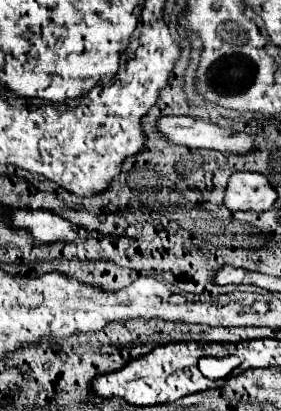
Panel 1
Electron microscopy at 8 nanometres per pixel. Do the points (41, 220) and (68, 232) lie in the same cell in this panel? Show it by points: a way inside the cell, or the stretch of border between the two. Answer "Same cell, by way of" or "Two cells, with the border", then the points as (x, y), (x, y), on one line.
Same cell, by way of (55, 227)

